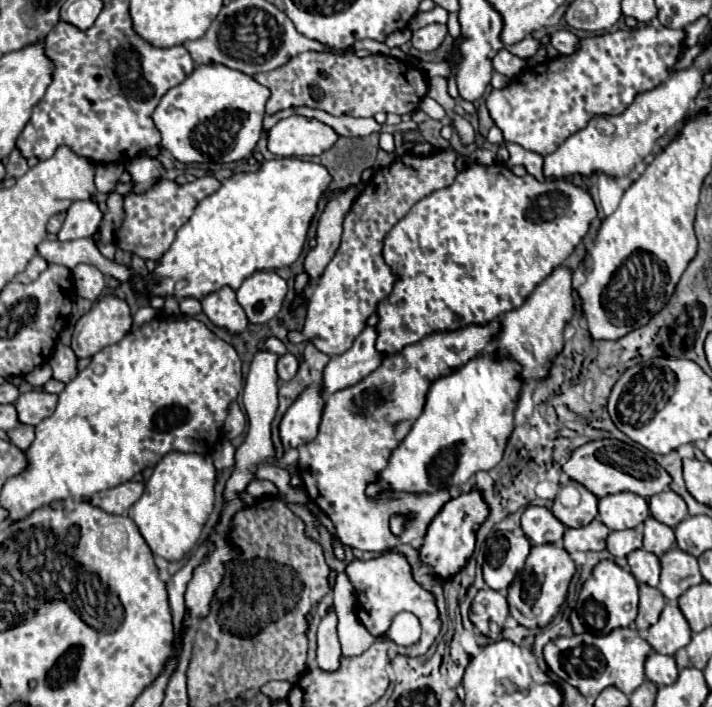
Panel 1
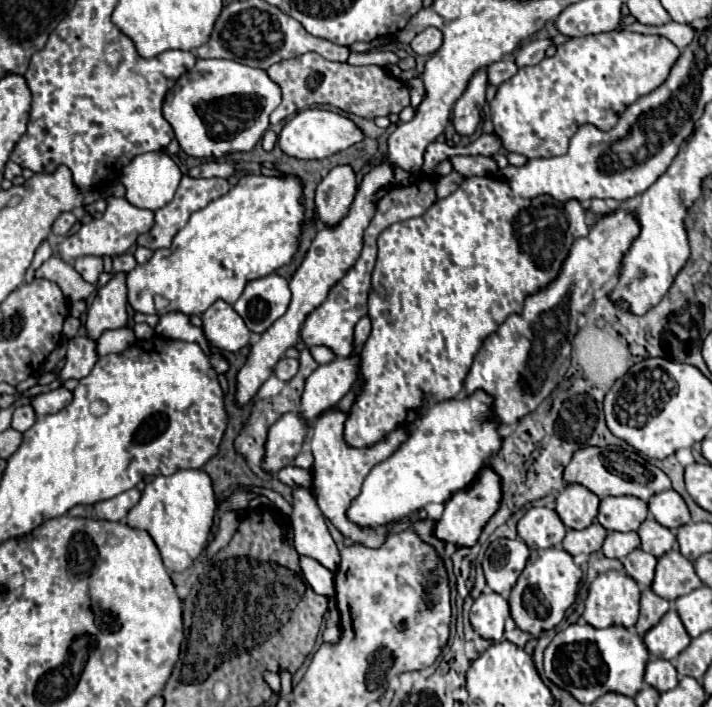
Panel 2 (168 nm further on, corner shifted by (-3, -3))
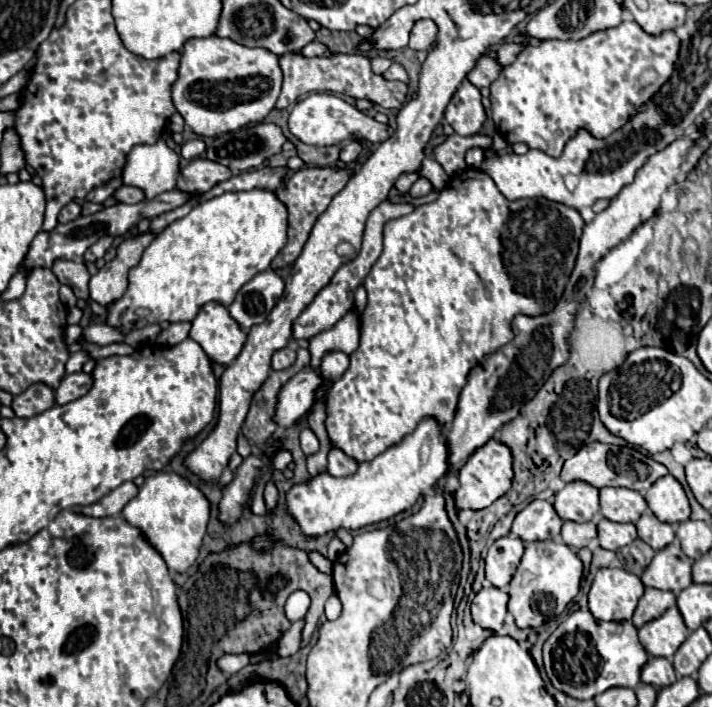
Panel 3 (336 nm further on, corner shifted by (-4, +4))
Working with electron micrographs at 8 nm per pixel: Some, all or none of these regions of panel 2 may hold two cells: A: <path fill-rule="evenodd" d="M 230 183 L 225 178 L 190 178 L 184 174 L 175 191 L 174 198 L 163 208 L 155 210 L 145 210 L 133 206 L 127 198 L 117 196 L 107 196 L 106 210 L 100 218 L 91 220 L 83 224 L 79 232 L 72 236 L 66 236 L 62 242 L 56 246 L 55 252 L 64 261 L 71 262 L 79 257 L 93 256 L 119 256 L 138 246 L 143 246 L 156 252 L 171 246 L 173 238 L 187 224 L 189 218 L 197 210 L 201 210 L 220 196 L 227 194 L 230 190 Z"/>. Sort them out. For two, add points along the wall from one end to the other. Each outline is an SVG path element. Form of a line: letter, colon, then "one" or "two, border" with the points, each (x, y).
A: two, border (154, 213), (152, 225), (135, 240), (135, 245)

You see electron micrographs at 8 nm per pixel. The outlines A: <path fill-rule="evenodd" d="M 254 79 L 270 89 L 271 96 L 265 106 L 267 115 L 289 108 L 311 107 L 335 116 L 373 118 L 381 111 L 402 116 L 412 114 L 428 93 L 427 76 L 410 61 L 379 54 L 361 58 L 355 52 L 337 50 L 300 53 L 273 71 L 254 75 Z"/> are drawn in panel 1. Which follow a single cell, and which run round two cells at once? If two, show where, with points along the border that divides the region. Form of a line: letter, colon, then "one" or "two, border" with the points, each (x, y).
A: one

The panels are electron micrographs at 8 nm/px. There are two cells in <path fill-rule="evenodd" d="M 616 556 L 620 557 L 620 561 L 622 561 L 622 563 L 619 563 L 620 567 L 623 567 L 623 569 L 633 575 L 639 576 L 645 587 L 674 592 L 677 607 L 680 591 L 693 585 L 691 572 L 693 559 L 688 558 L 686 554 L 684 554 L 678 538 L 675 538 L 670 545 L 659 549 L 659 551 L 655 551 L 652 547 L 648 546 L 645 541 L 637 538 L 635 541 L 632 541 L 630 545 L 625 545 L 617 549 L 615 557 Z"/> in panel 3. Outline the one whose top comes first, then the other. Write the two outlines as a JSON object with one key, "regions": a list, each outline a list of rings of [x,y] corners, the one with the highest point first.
{"regions":[[[[637,538],[630,545],[617,549],[615,557],[620,557],[620,561],[622,561],[619,563],[620,567],[640,577],[654,558],[654,554],[655,550],[652,547],[648,546],[642,539]]],[[[675,538],[670,545],[655,551],[654,558],[640,576],[642,584],[645,587],[674,592],[678,607],[680,591],[693,585],[692,562],[693,559],[682,551],[680,540]]]]}

